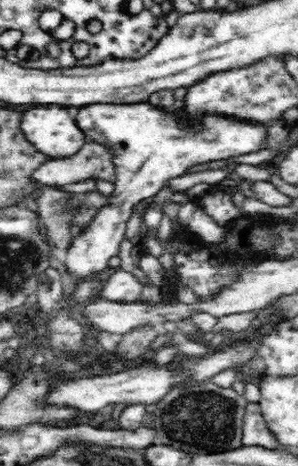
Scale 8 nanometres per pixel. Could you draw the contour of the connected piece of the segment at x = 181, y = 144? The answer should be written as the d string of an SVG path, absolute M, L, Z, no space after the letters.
M149 102L84 104L73 116L77 128L112 156L116 170L115 191L108 198L108 204L101 207L90 227L81 236L74 237L68 248L64 264L79 278L87 278L109 267L109 259L119 254L126 223L139 202L154 197L169 180L182 176L188 166L256 151L262 148L262 140L267 137L265 127L219 117L208 117L203 120L201 132L191 132L176 108L161 110Z

